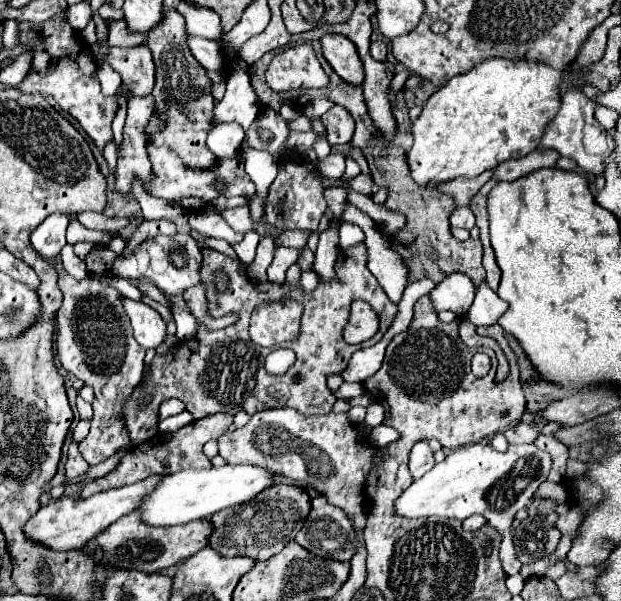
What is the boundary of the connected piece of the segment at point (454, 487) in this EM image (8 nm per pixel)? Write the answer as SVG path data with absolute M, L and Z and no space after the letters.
M467 444L453 450L443 462L435 464L425 476L415 480L397 500L397 514L409 518L441 516L465 520L471 514L483 514L489 524L503 536L501 564L507 574L517 574L521 562L515 558L511 522L513 516L527 506L535 490L547 480L551 456L535 444L509 446L507 452L497 452L489 444Z

